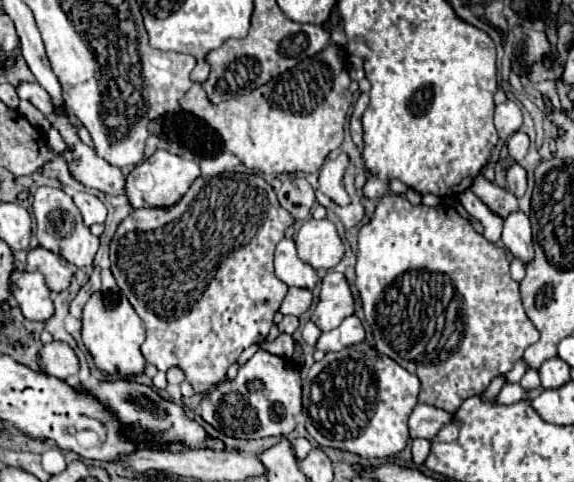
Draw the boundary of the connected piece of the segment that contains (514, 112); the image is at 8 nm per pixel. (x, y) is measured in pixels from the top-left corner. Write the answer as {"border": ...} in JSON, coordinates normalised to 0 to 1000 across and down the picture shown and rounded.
{"border":[[[878,210],[871,218],[864,218],[864,230],[861,230],[861,259],[871,276],[875,288],[889,284],[892,276],[899,276],[909,259],[909,230],[906,222],[895,214],[895,210]]]}

